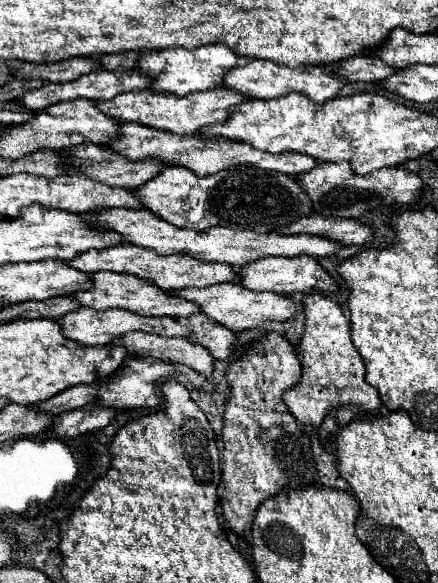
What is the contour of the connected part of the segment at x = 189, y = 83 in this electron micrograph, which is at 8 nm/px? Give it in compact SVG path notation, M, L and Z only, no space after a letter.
M209 44L209 46L195 48L195 50L165 48L165 50L157 50L157 52L145 52L139 60L139 68L135 68L135 70L153 78L151 90L183 96L183 94L205 92L205 90L221 86L227 70L239 66L241 62L243 62L243 58L239 54L235 54L233 50L229 50L229 46Z

